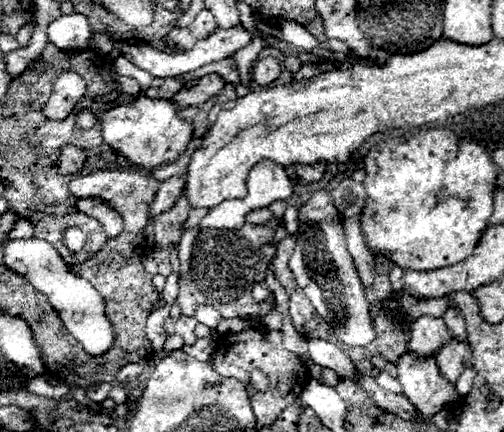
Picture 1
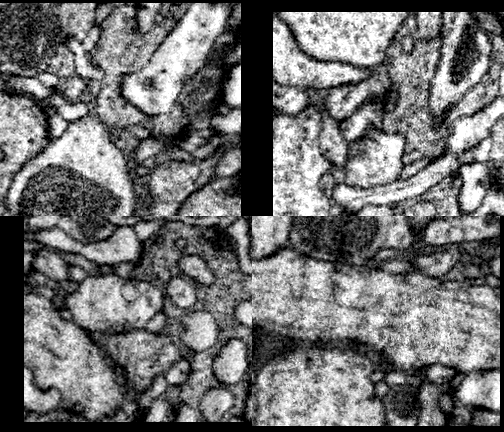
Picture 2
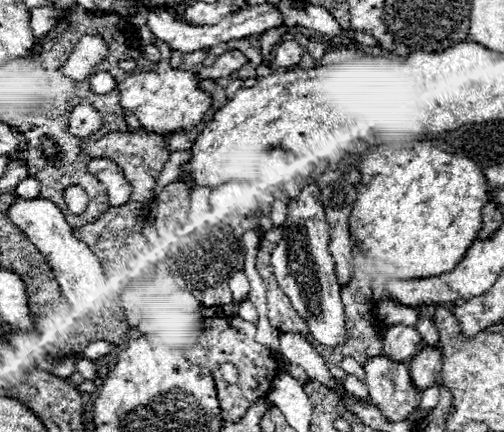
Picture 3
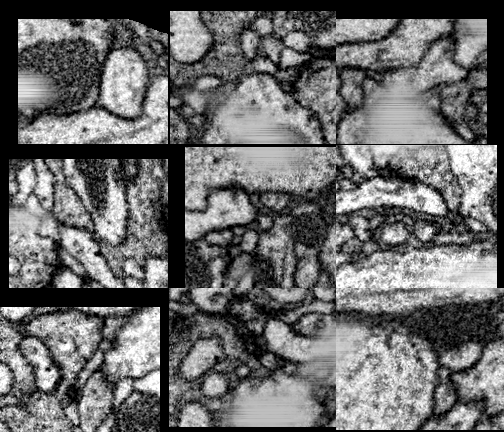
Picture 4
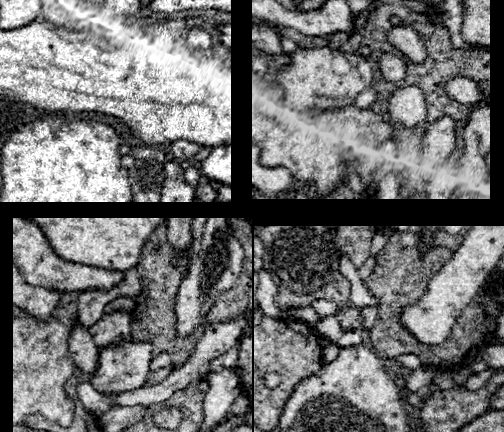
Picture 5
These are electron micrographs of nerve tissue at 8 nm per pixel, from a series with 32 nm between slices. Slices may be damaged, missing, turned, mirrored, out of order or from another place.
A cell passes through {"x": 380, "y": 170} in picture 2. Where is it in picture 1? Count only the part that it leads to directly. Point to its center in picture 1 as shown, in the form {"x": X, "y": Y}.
{"x": 420, "y": 378}

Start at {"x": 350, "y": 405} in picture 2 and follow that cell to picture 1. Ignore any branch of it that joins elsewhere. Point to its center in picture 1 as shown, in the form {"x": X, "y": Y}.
{"x": 429, "y": 193}

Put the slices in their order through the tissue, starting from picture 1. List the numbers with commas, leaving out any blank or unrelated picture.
1, 3, 4, 5, 2

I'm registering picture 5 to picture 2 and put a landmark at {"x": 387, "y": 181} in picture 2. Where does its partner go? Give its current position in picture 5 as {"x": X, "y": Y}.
{"x": 134, "y": 384}

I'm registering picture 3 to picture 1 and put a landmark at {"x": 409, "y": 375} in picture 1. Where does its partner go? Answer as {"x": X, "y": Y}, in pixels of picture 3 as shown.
{"x": 378, "y": 383}

